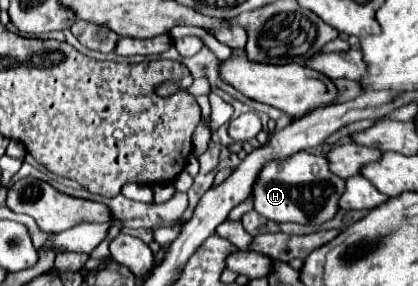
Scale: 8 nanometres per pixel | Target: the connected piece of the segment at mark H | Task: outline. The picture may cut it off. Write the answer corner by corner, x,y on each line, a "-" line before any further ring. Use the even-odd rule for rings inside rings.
301,151
285,161
271,161
263,167
253,187
255,211
277,223
323,225
337,215
343,189
345,179
329,171
329,161
325,157

